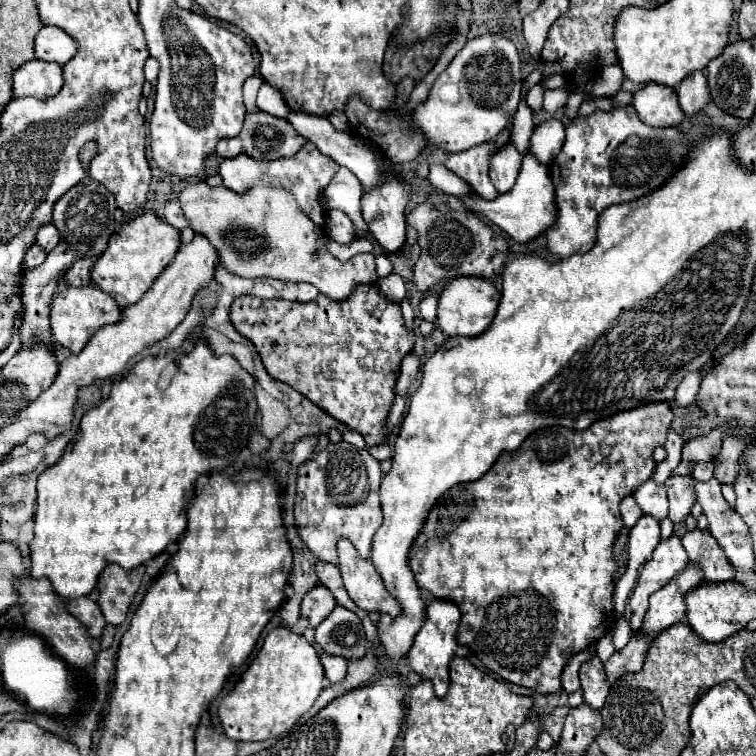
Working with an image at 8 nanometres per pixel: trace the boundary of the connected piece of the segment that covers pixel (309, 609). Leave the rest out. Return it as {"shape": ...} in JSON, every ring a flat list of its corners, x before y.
{"shape":[[318,584,314,588,310,588,302,600,302,616,306,616,310,620,310,626,316,628,336,606,336,600,332,596,332,592]]}

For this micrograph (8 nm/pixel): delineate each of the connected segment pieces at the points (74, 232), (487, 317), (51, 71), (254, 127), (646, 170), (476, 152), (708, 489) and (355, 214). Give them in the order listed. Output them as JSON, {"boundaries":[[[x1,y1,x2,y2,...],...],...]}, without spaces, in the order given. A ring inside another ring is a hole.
{"boundaries":[[[92,178,82,180,80,184,76,184,70,192,66,192,56,202,52,224,60,232,60,242,48,254,48,258,42,266,26,270,22,276,22,308,24,308,24,314,22,314,22,326,20,326,20,340,22,340,24,348,32,348,36,342,40,342,48,350,54,350,56,356,60,354,58,346,52,342,50,320,48,320,52,296,56,294,62,276,66,274,66,270,76,260,88,258,88,256,100,256,106,250,112,232,116,232,114,210,116,210,114,196,100,182,96,182]],[[474,276,454,278,440,292,436,324,448,336,478,336,490,326,498,308,498,300,500,300,500,294,492,286,492,282,484,278,474,278]],[[28,60,14,72,12,80,14,98,34,96,44,100,58,94,58,90,62,88,62,68,56,62]],[[258,110,258,112,248,112,244,118,242,132,234,138,222,138,216,146,216,152,222,158,234,158,238,154,248,154,256,160,274,160,274,158,282,158,282,156,290,156,298,152,298,148,302,148,304,144,306,144,306,138,302,138,290,126,290,122,286,122,286,118,276,118,268,112]],[[632,104,612,108,608,112,596,110,590,116,574,120,570,126,566,126,566,142,550,164,558,212,554,224,546,230,548,250,558,258,570,258,572,254,588,252,596,242,598,214,612,204,630,202,634,198,640,198,640,194,648,194,658,188,670,176,670,172,674,172,682,164,688,148,690,144,684,140,684,134,678,128,654,128,644,124]],[[486,142,486,144,474,146,466,152,450,154,446,158,444,166,448,170,452,170,456,176,460,176,462,180,466,180,470,184,470,188,474,192,478,192,482,198,493,200,499,194,488,178,488,166,490,166,490,158,494,156,496,150,498,150,496,142]],[[688,468,688,478,692,480,694,492,696,492,696,502,702,506,702,512,710,524,710,534,718,540,718,544,722,546,724,554,728,556,728,560,732,562,734,568,744,568,748,572,754,572,754,552,752,552,752,542,750,542,750,532,748,526,742,522,742,518,736,514,734,508,728,506,728,502,724,500,724,496,720,494,720,482,718,480,708,480,708,482,698,482,694,478,694,468]],[[340,168,334,174,330,186,324,190,322,196,324,196,326,208,336,208,336,210,342,210,350,216,350,220,356,228,356,236,364,236,368,232,368,226,362,220,362,210,360,210,362,186,350,170]]]}

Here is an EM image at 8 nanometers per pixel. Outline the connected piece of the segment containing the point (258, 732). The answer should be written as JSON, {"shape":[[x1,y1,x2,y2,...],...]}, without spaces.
{"shape":[[286,626,274,628,242,674,236,688,220,700,218,716,224,734,232,740,268,740,288,732,306,714,324,688,324,668,314,646]]}

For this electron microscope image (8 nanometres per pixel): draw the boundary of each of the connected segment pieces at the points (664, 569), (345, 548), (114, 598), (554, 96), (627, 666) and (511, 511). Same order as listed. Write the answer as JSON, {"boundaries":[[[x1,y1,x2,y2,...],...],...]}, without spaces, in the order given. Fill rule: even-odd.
{"boundaries":[[[672,534,670,538,660,540,660,544,654,550,654,556,642,566,636,588,630,596,632,632,636,632,642,626,642,618,648,610,650,594,654,594,662,586,666,586,686,566,688,566,688,558,686,558,686,550,682,546,682,538,678,534]],[[348,538,338,540,338,568,348,596,358,608,364,612,386,612,390,616,400,614,398,602,390,596,390,592,386,592,374,564,362,558]],[[108,564,104,568,104,572,98,578,96,588,100,592,98,606,108,624,120,626,126,620,128,606,140,588,140,580,144,572,146,572,144,564,140,566,140,570,134,568,130,572,126,572,118,564]],[[566,88,546,90,546,94,544,94,544,108,552,114,552,112,556,112,560,106,564,106,564,104,566,104,568,96,570,96,570,92,568,92]],[[632,636,630,642,622,650,614,652,604,662,606,682,612,684,614,680,618,680,620,676,624,676,628,672,640,672,642,664,644,664,644,656,648,652,648,644,650,644,650,638,646,638,646,636]],[[650,402,634,410,624,410,614,416,602,418,594,422,588,430,574,430,574,428,564,428,564,426,536,430,522,442,522,446,516,452,502,452,496,464,480,480,470,482,470,484,458,484,450,492,446,492,446,496,438,500,438,504,434,506,434,512,430,512,426,520,424,530,414,540,414,546,408,556,408,564,420,588,430,590,434,598,452,600,458,604,462,612,462,620,458,628,458,642,466,644,488,670,496,672,498,676,502,676,504,680,512,684,526,686,540,694,550,694,550,692,560,690,562,686,560,676,568,658,586,650,590,644,598,642,604,634,608,634,614,628,616,612,614,612,612,594,614,594,614,572,618,570,618,566,612,558,612,546,620,530,624,528,618,506,622,498,632,496,636,488,652,476,656,468,652,452,656,446,662,446,666,442,666,434,670,430,672,418,674,414,668,402]]]}

